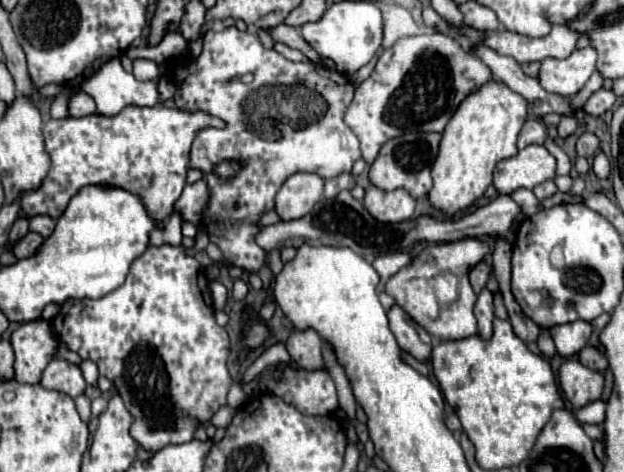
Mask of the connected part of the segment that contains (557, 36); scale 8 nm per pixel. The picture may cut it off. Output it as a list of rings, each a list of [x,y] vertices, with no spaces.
[[[556,23],[556,25],[552,25],[548,35],[538,37],[538,39],[510,33],[510,31],[494,31],[482,41],[482,45],[490,47],[498,53],[506,53],[506,55],[514,57],[522,65],[522,63],[530,63],[530,61],[542,61],[546,57],[564,59],[576,49],[576,43],[582,35],[584,33],[574,31],[570,25]]]

